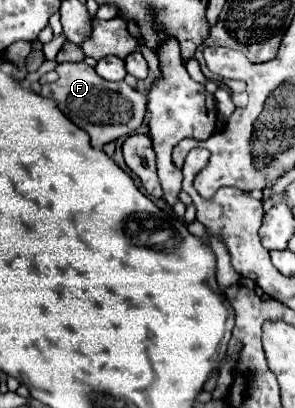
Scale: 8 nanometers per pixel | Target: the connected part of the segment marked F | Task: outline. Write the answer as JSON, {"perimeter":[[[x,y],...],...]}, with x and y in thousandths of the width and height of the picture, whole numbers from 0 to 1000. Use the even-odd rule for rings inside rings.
{"perimeter":[[[285,152],[197,157],[190,176],[197,196],[176,206],[149,206],[142,235],[190,245],[217,284],[305,328],[312,358],[325,368],[346,368],[353,353],[441,333],[461,324],[461,314],[475,314],[495,284],[502,240],[468,221],[441,216],[427,201],[359,201],[325,181],[312,162]]]}

